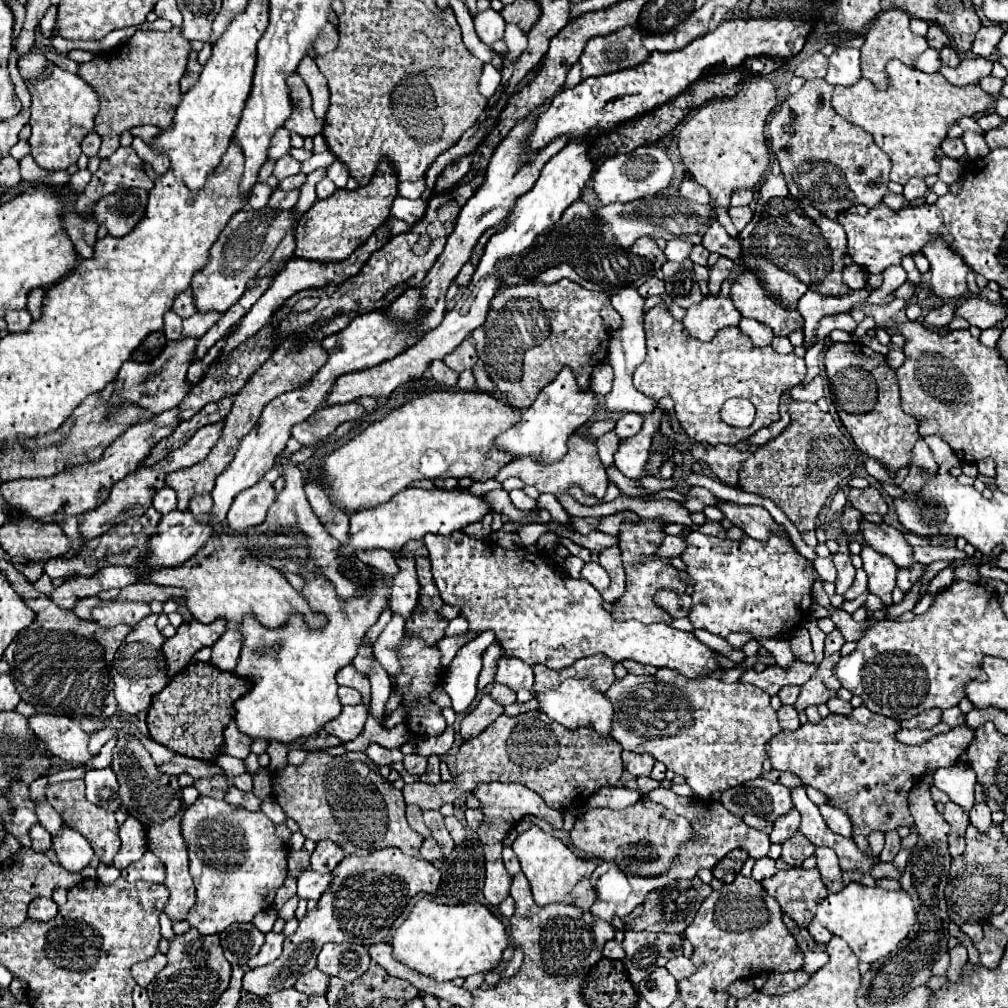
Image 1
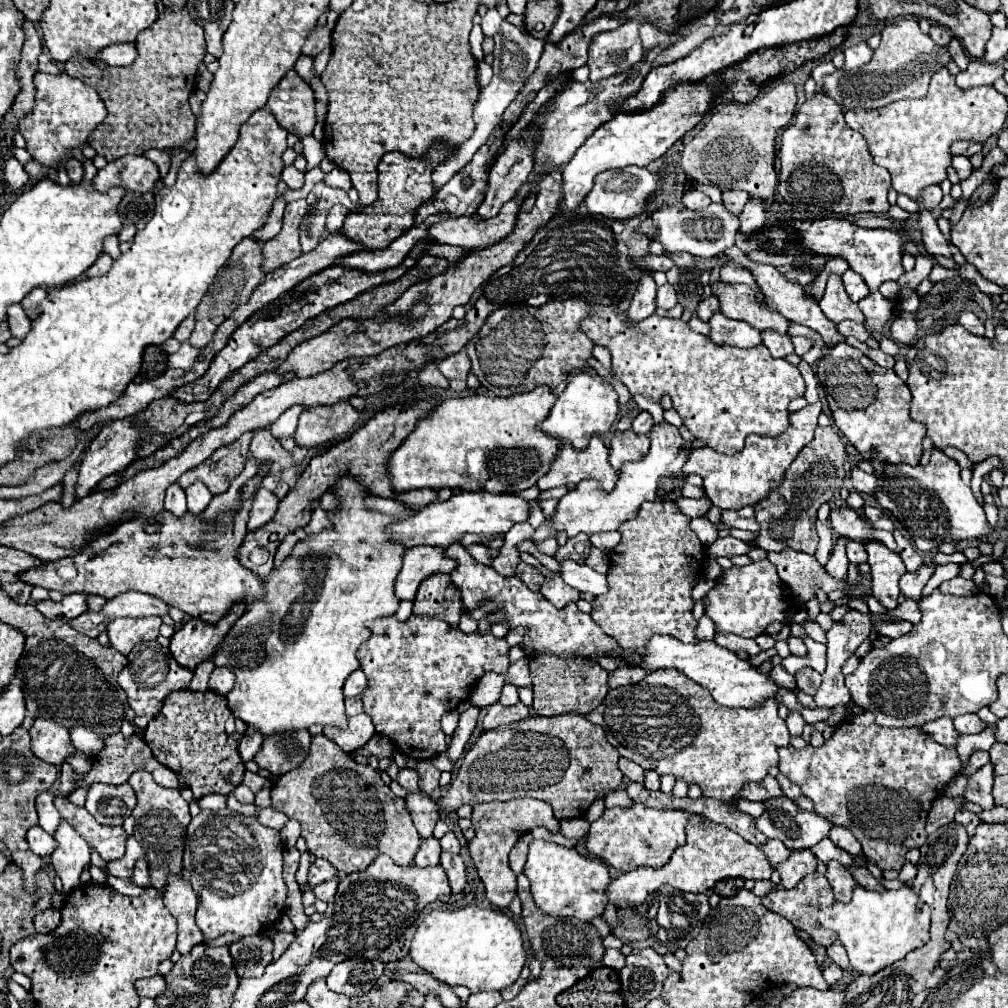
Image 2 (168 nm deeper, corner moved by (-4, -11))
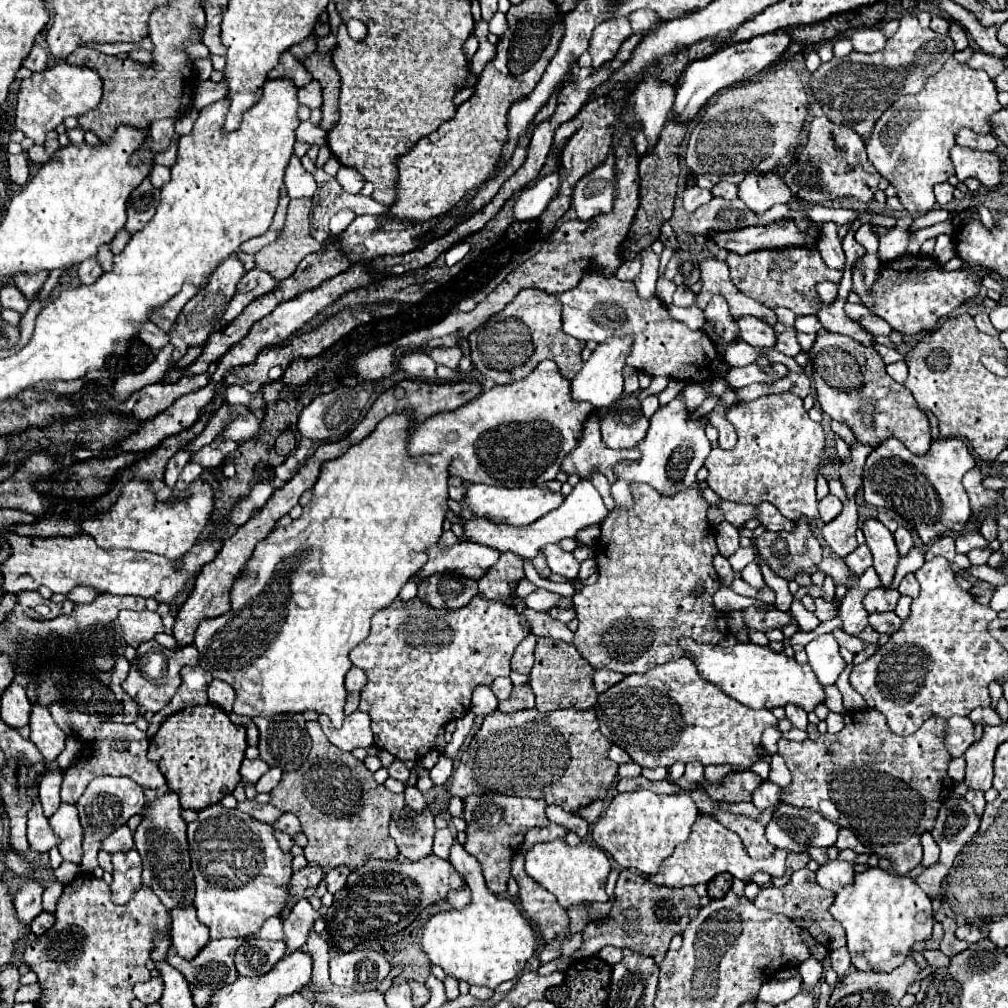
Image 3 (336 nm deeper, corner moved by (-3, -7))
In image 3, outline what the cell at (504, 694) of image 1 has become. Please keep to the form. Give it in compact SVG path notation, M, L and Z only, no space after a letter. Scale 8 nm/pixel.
M496 678L492 682L492 692L496 694L498 700L506 700L510 696L510 690L512 690L512 682L510 678Z

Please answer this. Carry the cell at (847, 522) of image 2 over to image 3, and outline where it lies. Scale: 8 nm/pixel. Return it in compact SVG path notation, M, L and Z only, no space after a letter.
M828 494L826 498L822 498L820 502L818 502L818 510L820 510L820 518L822 518L822 522L830 522L830 520L834 520L840 512L842 512L842 502L836 498L836 496L832 496L832 494Z

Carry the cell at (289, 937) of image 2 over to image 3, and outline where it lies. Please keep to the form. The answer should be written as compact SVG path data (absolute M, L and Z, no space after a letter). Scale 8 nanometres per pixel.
M300 898L292 908L290 916L284 920L284 944L290 952L296 952L306 942L306 934L320 914L310 906L306 898Z

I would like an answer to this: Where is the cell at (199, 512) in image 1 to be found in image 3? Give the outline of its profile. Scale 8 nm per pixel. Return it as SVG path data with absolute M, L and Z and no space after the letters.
M190 462L188 466L184 466L184 470L182 470L180 478L178 478L176 490L180 490L180 492L188 490L188 486L190 486L194 480L198 480L198 478L200 478L200 474L202 474L202 466L200 466L200 464L192 464L192 462Z

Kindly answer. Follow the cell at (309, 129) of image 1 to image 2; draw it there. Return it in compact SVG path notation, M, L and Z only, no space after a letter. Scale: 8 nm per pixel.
M289 70L283 80L271 90L267 106L277 116L279 124L301 136L311 134L315 126L315 96L313 88L303 82L295 70Z

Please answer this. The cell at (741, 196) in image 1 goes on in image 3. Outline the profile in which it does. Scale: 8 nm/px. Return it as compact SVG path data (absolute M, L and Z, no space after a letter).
M718 182L712 188L712 194L714 196L720 196L724 200L736 200L738 198L738 186L736 184L730 184L730 182Z

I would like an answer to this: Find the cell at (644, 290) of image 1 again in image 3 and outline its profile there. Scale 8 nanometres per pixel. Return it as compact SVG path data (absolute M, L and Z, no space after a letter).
M678 286L674 296L672 296L672 304L676 304L676 306L690 306L690 304L694 304L694 298L696 296L694 296L694 292L690 288Z

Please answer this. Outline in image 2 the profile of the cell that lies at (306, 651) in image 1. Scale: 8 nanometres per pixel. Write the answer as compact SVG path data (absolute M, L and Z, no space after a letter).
M345 476L345 480L337 480L331 492L339 498L339 506L327 514L333 526L319 534L309 534L295 544L283 564L273 568L271 578L265 580L267 598L257 600L257 604L249 604L247 612L231 626L225 640L211 656L215 666L227 666L237 676L233 690L227 694L229 710L235 718L255 726L263 736L309 728L311 724L345 728L347 716L343 706L343 684L347 676L359 668L357 648L371 636L365 622L379 616L391 616L399 608L393 586L401 570L405 548L401 548L401 544L393 544L393 540L385 540L385 528L393 524L393 520L413 516L415 508L405 506L401 516L373 512L365 506L365 498L371 494L367 494L355 480L349 480L349 476Z

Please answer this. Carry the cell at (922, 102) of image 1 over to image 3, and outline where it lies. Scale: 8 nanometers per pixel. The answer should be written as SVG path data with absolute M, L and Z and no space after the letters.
M948 58L942 70L924 86L920 94L914 96L900 96L874 124L870 136L862 136L868 160L876 166L876 170L898 190L898 198L904 204L904 208L910 212L910 216L924 216L930 212L936 204L934 200L934 184L946 182L954 174L954 166L950 162L950 148L954 146L954 136L960 128L978 128L980 134L990 134L992 124L990 118L1002 108L996 100L996 86L986 76L986 72L964 68L964 64L956 62L954 58Z

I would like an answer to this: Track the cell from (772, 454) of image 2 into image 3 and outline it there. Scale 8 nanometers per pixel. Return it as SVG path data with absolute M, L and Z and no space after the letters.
M790 392L762 396L752 402L742 402L736 408L728 410L728 420L738 430L738 442L732 450L712 448L704 466L708 468L708 486L724 500L738 504L756 504L770 502L780 514L788 520L796 520L796 516L808 516L810 520L818 518L818 500L816 500L816 466L820 462L820 450L824 446L824 430L820 424L812 422L808 412L802 406L802 400Z

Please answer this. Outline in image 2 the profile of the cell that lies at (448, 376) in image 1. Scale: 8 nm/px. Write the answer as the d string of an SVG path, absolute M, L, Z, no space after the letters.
M425 364L425 366L419 370L419 380L421 380L423 384L429 384L429 386L449 388L449 380L437 370L437 364Z

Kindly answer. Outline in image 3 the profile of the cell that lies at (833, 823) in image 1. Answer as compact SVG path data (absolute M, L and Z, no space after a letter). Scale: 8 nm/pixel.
M844 828L838 832L836 848L838 848L838 850L846 850L846 848L850 848L850 850L854 850L856 854L864 854L864 852L868 852L866 846L864 846L864 844L862 844L850 830L844 830Z

